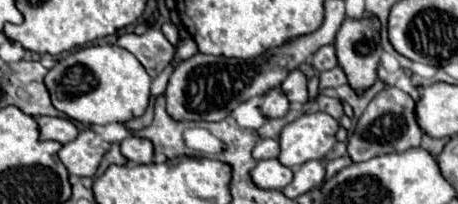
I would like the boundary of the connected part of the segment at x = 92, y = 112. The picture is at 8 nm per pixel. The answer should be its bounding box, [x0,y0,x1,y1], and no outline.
[45,44,151,124]

